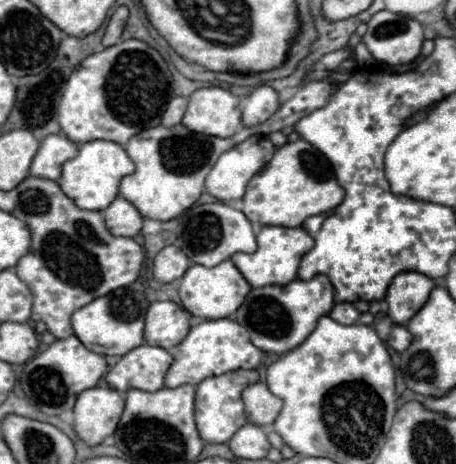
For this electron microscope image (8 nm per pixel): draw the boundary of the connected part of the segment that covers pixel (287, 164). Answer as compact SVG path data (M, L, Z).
M307 140L287 142L275 150L271 164L257 172L247 184L243 196L243 214L253 224L275 224L275 226L301 226L309 216L333 210L345 198L329 160Z

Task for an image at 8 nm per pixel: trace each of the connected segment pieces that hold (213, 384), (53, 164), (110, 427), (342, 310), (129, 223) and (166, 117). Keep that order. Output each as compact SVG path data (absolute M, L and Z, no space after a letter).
M235 370L235 372L211 376L197 386L197 392L195 392L195 422L197 422L199 434L205 442L213 442L213 444L227 442L247 422L245 412L243 412L241 392L243 392L243 388L247 388L249 384L255 384L257 380L259 380L259 374L255 370Z
M63 134L47 136L41 142L41 148L33 158L31 176L57 180L61 176L63 162L69 160L71 156L75 156L75 152L77 152L77 146L71 140L67 140L67 136L63 136Z
M89 388L77 396L73 414L75 414L75 432L89 446L101 444L103 438L115 432L119 416L123 412L125 398L119 390L113 388Z
M337 302L333 306L333 310L329 312L329 316L339 324L355 324L359 318L359 312L355 310L355 306L351 302Z
M117 196L105 210L103 210L103 218L107 224L107 230L113 236L137 236L141 226L143 226L143 218L139 214L139 210L125 200L123 196Z
M173 96L167 104L167 110L163 114L163 126L171 126L171 124L179 124L183 114L187 110L187 98L183 96Z

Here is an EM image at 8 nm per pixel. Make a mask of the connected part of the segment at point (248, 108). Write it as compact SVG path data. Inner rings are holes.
M259 86L255 88L243 102L243 124L261 124L263 120L269 120L277 108L279 108L279 96L271 86Z

